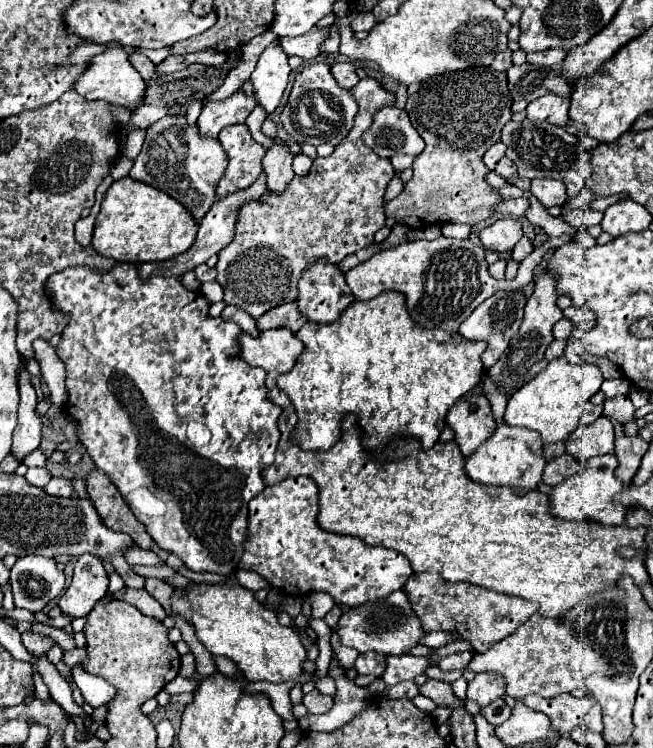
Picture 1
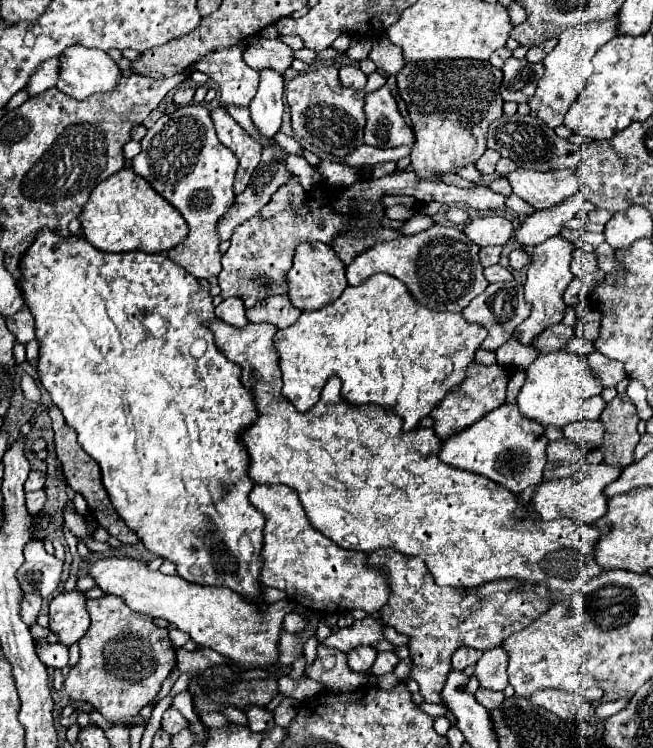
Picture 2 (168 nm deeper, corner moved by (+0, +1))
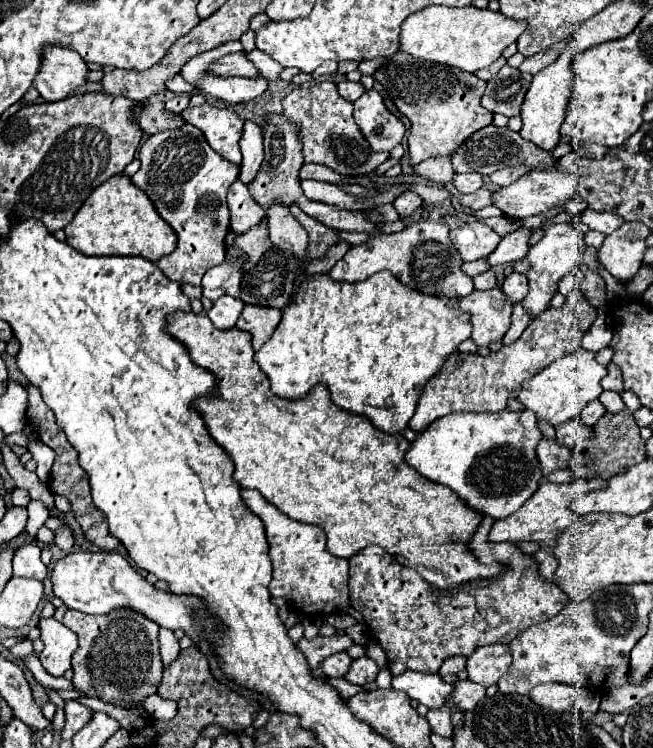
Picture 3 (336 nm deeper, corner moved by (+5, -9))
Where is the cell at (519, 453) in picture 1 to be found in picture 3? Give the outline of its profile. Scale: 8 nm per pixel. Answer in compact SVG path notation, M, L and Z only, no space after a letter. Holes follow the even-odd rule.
M528 410L452 412L416 434L406 450L406 464L426 480L452 488L472 510L498 520L516 512L540 486L544 476L536 458L540 438L536 414Z

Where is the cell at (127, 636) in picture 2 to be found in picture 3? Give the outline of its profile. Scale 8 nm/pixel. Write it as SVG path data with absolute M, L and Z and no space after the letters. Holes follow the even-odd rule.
M120 608L104 616L66 610L62 622L78 636L78 650L72 656L76 690L104 702L144 702L150 694L156 694L164 666L158 648L160 626L154 620L146 620L130 608Z

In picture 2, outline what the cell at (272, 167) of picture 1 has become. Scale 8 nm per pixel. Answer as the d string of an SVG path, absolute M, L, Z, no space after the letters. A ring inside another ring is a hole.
M291 174L289 182L287 182L285 186L281 186L281 190L277 190L277 192L273 194L273 198L269 200L269 204L267 204L259 214L261 214L263 218L269 218L269 216L273 216L277 210L285 210L285 208L297 210L297 208L301 206L303 198L305 198L305 190L303 190L303 186L299 184L299 178Z

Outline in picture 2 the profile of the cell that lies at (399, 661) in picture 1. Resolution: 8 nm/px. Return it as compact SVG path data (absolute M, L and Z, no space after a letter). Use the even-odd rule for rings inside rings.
M379 652L377 660L371 666L373 674L389 674L399 664L399 656L395 652Z

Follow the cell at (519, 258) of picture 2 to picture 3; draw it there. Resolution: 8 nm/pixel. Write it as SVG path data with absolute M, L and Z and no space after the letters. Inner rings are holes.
M512 272L510 276L504 278L504 282L502 282L502 292L504 292L506 300L512 302L512 304L524 300L524 296L528 294L528 280L526 280L526 276Z

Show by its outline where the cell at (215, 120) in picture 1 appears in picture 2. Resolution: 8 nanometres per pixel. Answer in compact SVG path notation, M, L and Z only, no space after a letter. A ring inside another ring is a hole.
M239 42L237 46L215 50L193 64L193 68L205 72L219 84L219 106L223 110L231 106L247 108L249 102L255 98L259 74L245 64L243 50L245 42Z

